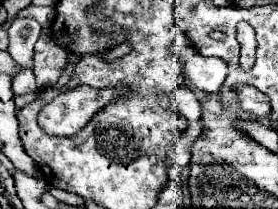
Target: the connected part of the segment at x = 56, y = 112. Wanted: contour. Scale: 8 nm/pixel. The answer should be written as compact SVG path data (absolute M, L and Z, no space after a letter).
M87 85L67 90L43 106L39 112L39 126L51 136L73 136L97 114L97 110L101 110L101 106L117 98L117 94L125 94L125 90L102 90Z

